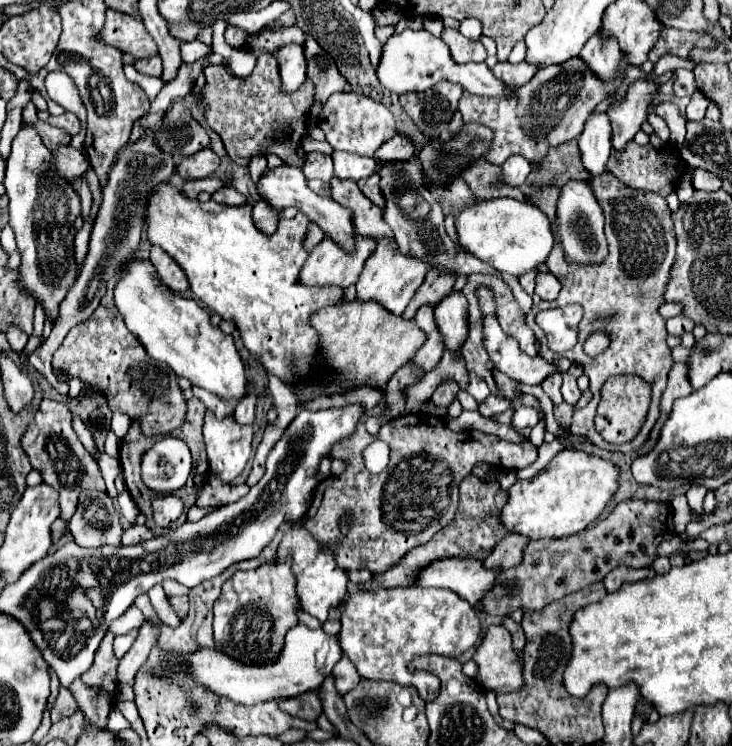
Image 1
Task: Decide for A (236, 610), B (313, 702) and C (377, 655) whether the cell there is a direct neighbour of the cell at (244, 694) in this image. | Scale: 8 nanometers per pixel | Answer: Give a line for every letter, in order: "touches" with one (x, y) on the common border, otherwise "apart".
A: touches (258, 663)
B: touches (297, 695)
C: touches (340, 645)

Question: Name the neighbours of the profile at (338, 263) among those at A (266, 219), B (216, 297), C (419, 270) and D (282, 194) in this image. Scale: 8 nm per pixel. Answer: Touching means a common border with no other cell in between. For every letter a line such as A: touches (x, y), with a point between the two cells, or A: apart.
A: apart
B: touches (315, 285)
C: touches (365, 262)
D: touches (342, 245)

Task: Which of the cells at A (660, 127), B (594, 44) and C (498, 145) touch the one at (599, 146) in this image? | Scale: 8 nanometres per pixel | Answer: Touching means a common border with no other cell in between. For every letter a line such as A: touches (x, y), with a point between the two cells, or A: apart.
A: apart
B: apart
C: touches (584, 123)

